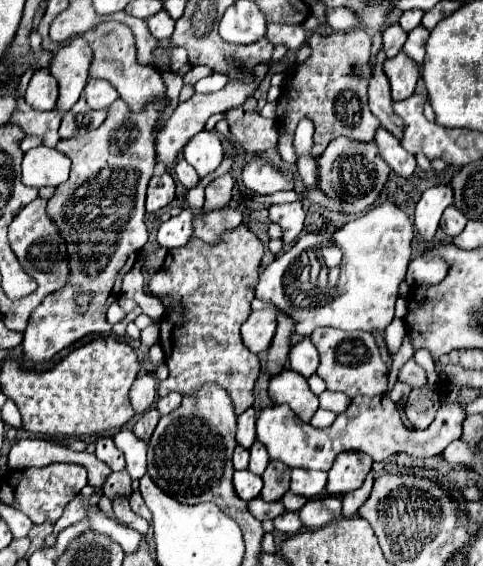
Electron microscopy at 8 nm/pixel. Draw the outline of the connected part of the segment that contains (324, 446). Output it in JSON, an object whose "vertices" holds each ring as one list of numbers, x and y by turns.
{"vertices":[[389,395,377,397,355,397,351,405,337,415,335,423,327,429,315,429,311,423,299,421,295,413,287,405,273,405,263,409,257,419,257,439,267,447,269,457,275,461,283,461,289,467,317,469,329,471,335,457,343,451,367,453,373,461,385,461,399,451,407,451,413,457,431,457,441,453,453,439,461,437,461,423,465,413,459,405,441,405,439,411,445,415,437,415,429,429,409,429,401,417,399,407,389,399]]}

